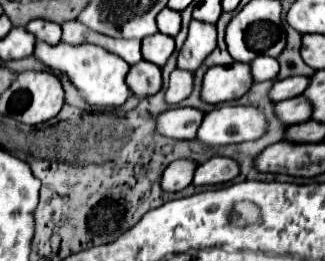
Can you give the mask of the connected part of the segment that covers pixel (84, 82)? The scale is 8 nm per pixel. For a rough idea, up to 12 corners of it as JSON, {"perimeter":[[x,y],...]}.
{"perimeter":[[94,44],[34,56],[62,72],[92,106],[122,106],[130,66]]}

